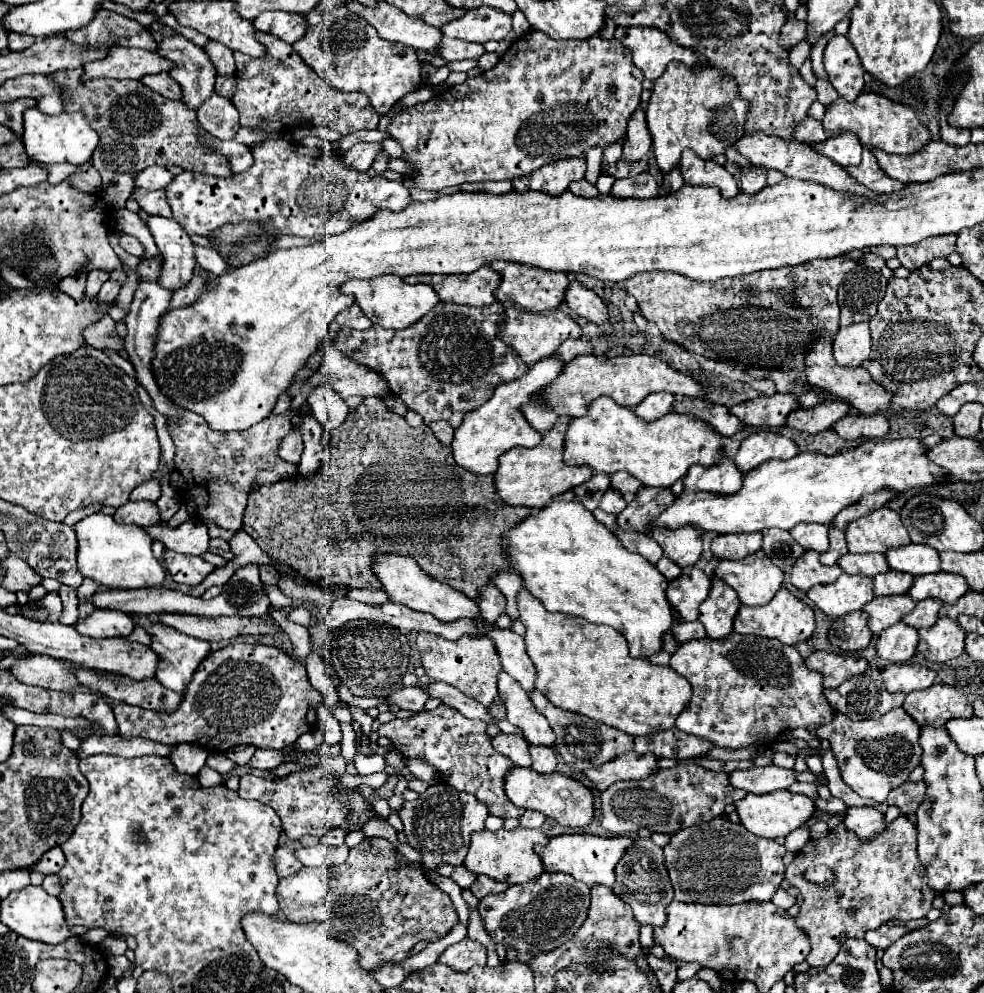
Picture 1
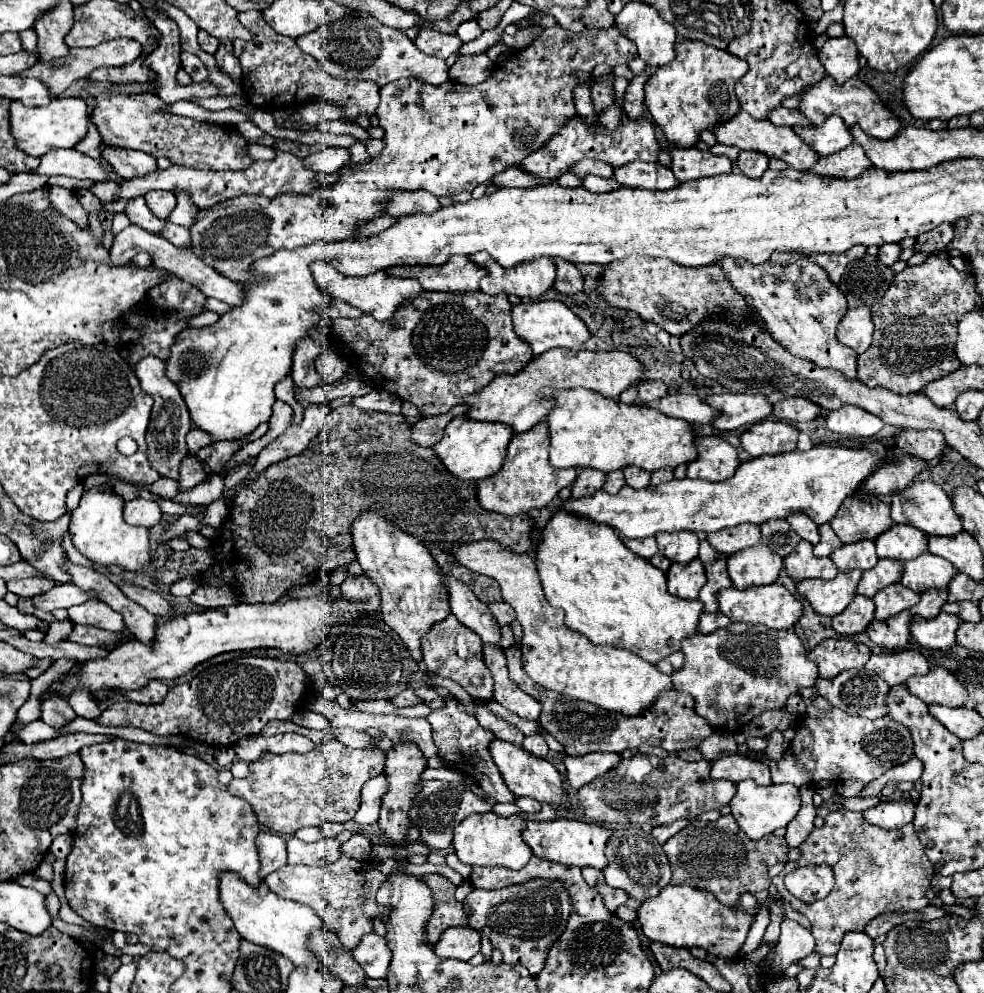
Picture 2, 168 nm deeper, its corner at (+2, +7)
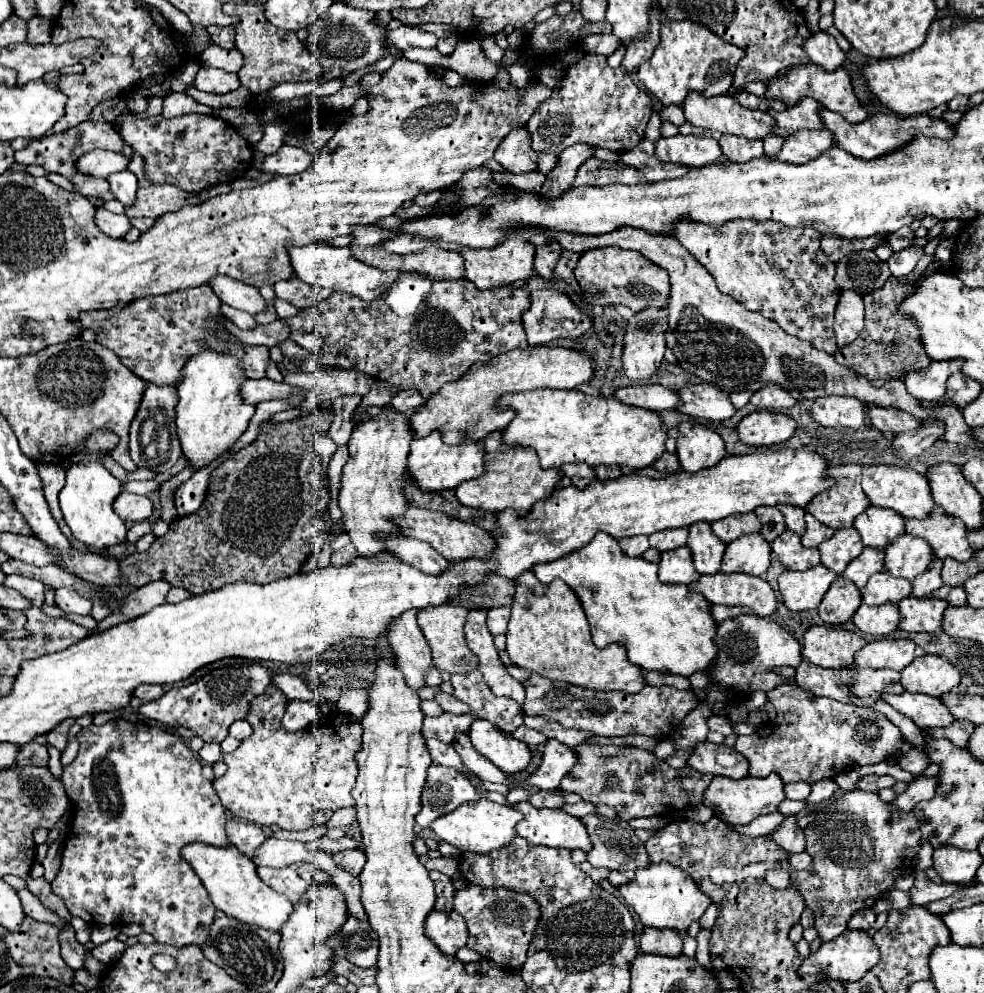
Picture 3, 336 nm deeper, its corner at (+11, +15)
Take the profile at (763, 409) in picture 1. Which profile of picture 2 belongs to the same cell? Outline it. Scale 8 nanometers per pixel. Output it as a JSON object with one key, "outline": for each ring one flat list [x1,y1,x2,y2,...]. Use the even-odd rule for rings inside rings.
{"outline":[[717,394,707,396,705,402,723,410,723,414,713,422,717,430,735,430,747,424,755,424,773,412,773,404,763,394]]}

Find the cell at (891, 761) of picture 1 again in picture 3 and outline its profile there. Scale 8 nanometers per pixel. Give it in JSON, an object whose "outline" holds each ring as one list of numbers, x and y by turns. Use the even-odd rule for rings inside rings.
{"outline":[[777,667,771,671,786,679,768,692,768,702,776,708,774,724,768,722,750,736,738,736,734,744,748,760,750,776,764,778,768,772,776,772,784,784,800,780,816,784,818,780,834,778,840,774,838,770,844,768,884,762,892,752,902,748,900,730,884,714,872,708,828,700,824,696,812,696,812,692,796,684,796,671,792,667]]}

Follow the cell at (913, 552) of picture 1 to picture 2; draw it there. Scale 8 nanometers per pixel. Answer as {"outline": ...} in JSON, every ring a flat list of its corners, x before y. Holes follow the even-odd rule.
{"outline":[[893,524,885,534,875,540,879,558,893,560,913,560,927,552,927,536,925,532,917,532,917,528,909,528,907,524]]}

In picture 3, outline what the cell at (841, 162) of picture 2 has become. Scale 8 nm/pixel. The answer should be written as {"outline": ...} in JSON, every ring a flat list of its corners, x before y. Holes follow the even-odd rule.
{"outline":[[808,130,808,132,796,132,790,138,786,138,782,150,776,156,764,154,764,160,782,160,790,164,806,164,832,148,832,132,828,130]]}

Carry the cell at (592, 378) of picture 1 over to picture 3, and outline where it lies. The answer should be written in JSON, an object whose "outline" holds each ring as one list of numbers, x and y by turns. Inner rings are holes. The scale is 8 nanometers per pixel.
{"outline":[[534,346,526,350,512,350,500,354,488,362,476,362,472,368,454,382,444,384,436,394,432,394,424,406,410,416,410,432,414,438,424,438,432,430,438,430,444,444,462,444,464,438,482,440,496,430,504,430,514,412,502,412,496,408,496,398,506,392,534,390,534,388,576,388,588,382,594,374,594,362,576,350,558,346]]}

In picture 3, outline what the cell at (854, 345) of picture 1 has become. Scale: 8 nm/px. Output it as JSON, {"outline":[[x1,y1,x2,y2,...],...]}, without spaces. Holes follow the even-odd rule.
{"outline":[[840,292,836,306,834,334,838,346,846,346,858,338,864,328,864,302,858,292]]}

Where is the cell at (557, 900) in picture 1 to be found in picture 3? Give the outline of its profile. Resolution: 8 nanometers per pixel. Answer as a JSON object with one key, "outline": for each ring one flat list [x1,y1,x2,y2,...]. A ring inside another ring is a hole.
{"outline":[[470,884,454,894,454,910,464,916,468,926,468,948,502,968,522,968,526,950,540,918,540,906,528,894,510,892,506,888,482,888]]}

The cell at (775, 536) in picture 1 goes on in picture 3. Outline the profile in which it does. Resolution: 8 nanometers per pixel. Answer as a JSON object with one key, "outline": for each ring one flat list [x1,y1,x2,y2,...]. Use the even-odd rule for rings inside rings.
{"outline":[[760,506,754,510,756,516,760,518,762,522,762,530,760,534,772,542,776,536,780,536,784,530,786,530,786,524,784,524,784,516,782,512,776,508,776,506]]}

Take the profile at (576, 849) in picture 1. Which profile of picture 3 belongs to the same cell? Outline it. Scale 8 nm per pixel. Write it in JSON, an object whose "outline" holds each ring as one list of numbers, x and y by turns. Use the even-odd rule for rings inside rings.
{"outline":[[518,802,514,806,524,818,516,824,516,834,528,840,532,846,554,846,566,850,584,850,592,848,590,836,584,830,580,818,570,816,564,810,546,810,534,808,530,802]]}

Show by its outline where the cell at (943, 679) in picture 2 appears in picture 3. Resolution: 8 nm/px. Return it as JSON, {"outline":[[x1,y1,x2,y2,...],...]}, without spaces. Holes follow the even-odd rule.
{"outline":[[928,654,914,658,912,664,902,670,900,684,906,692,942,696,960,684,960,672,948,660]]}

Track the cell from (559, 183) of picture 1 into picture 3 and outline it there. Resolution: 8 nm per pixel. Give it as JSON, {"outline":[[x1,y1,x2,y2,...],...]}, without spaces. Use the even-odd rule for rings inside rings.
{"outline":[[584,54,582,60,566,68,564,78,552,88,550,100,540,102,540,108,528,120,532,150,558,156,568,146,584,142,594,148,624,152,644,140,650,112,650,96,634,84,622,66,610,68,602,54]]}

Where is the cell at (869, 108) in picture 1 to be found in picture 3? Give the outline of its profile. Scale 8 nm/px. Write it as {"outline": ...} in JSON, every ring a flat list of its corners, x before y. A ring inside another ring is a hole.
{"outline":[[802,64,802,66,792,66,788,70,788,74,772,80,766,84,766,98,774,98,774,100,780,100,784,102,786,106,792,106,796,104,800,98,804,96,810,96,814,98,820,106,832,110,832,112,838,112,840,116,844,116,848,122,856,124,864,118,868,118,868,112,860,106,858,98,854,96,852,92,852,84,850,84,850,76,844,68,838,68,834,72,824,72,820,66,816,64]]}

